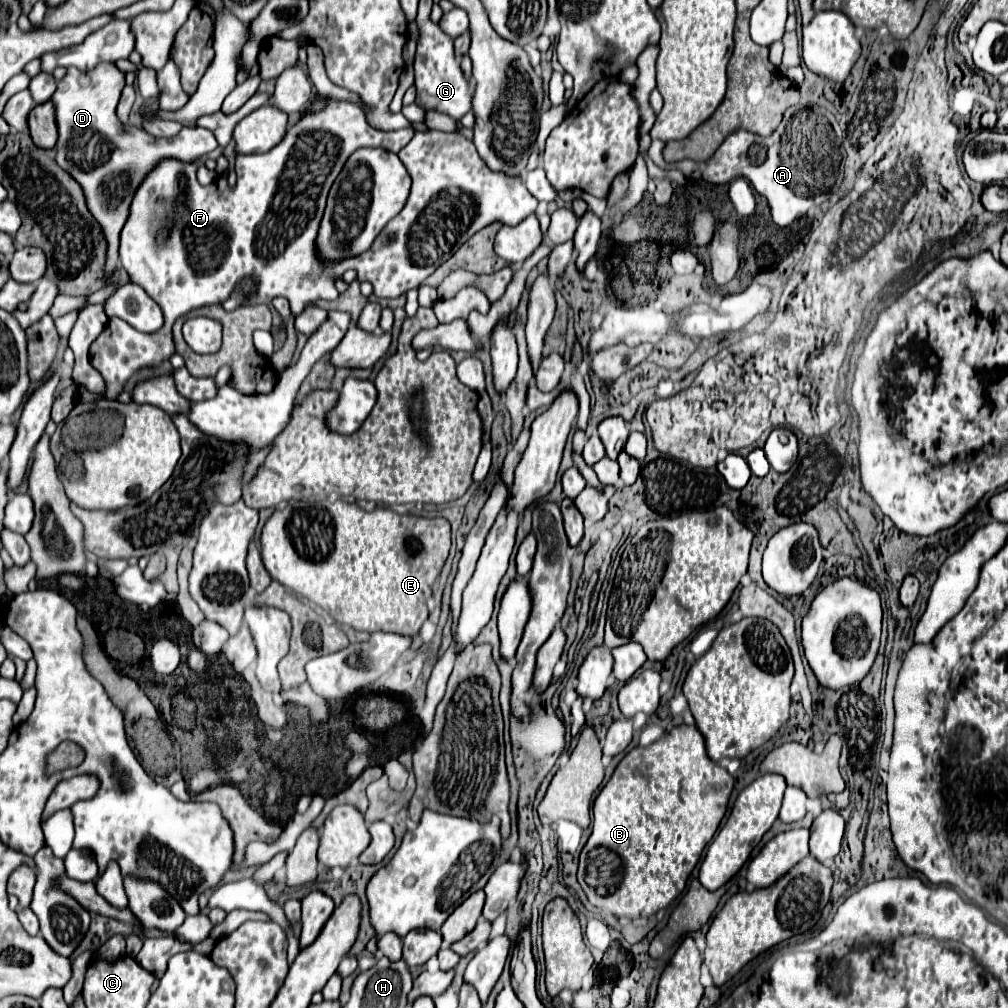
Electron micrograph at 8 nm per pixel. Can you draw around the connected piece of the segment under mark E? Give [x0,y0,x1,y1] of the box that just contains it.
[262,500,450,638]

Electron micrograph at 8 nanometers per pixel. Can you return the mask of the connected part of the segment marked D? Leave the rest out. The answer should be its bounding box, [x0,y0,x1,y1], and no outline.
[52,62,218,276]

